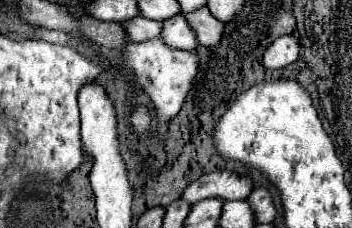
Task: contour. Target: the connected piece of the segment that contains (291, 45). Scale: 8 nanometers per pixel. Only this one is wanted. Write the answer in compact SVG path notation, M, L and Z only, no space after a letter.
M278 37L262 55L262 65L266 69L284 69L286 65L294 63L300 55L298 41L290 37Z

